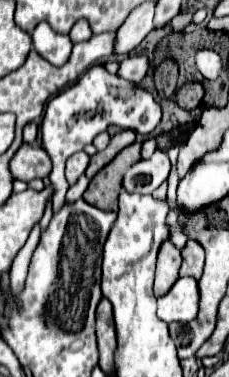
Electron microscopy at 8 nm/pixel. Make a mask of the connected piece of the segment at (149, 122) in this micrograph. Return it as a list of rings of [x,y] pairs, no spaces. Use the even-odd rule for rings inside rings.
[[[103,66],[89,68],[75,84],[59,92],[55,98],[49,100],[41,124],[41,140],[43,150],[51,158],[51,184],[53,184],[53,210],[61,208],[65,202],[65,192],[69,188],[65,180],[65,160],[83,150],[83,146],[91,144],[99,132],[105,132],[109,124],[117,124],[121,128],[129,128],[137,134],[149,134],[161,120],[161,108],[151,96],[151,92],[121,80],[117,74],[109,74]]]

